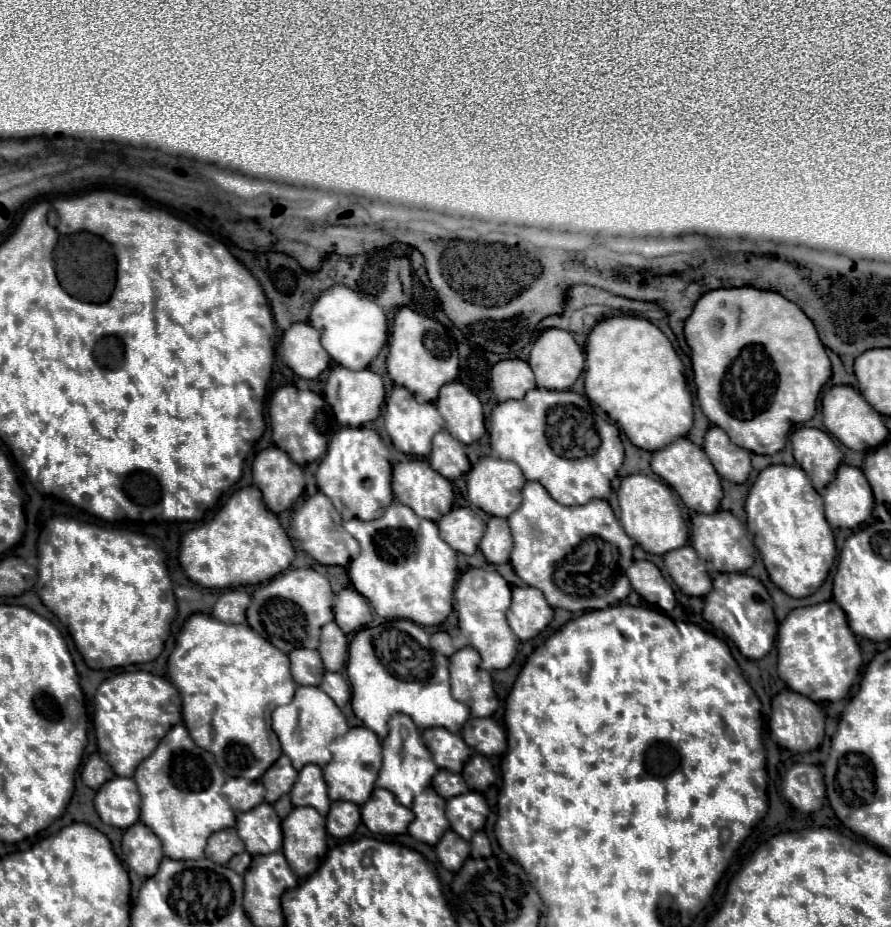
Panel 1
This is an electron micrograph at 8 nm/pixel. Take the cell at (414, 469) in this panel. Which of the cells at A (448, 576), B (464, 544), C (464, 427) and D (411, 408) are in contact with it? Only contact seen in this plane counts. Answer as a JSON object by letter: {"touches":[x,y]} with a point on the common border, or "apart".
{"A":{"touches":[414,511]},"B":{"touches":[445,513]},"C":"apart","D":{"touches":[416,457]}}

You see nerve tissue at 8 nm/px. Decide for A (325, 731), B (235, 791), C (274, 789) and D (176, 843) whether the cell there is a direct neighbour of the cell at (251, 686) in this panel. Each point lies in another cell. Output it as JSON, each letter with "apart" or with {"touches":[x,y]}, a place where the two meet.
{"A":{"touches":[271,719]},"B":{"touches":[250,779]},"C":{"touches":[270,766]},"D":{"touches":[208,751]}}

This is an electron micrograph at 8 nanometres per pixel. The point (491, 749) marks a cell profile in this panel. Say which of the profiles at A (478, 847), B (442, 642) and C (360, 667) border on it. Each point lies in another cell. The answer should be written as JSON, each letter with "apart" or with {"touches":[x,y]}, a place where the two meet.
{"A":"apart","B":"apart","C":{"touches":[463,724]}}

